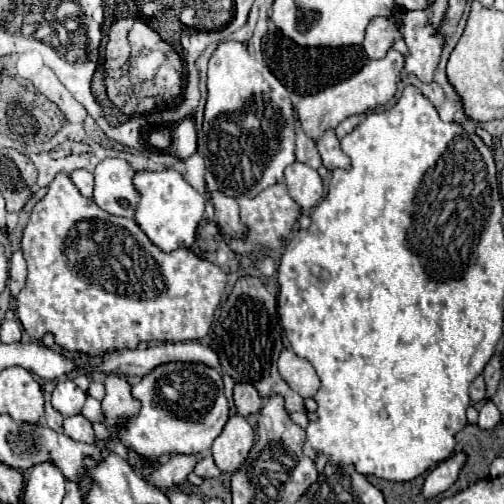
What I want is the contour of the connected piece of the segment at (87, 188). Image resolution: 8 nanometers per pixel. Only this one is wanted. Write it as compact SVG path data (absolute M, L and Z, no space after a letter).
M75 170L71 174L71 180L73 180L73 184L77 186L77 190L83 196L87 196L87 198L93 196L93 174L91 172L87 172L87 170Z

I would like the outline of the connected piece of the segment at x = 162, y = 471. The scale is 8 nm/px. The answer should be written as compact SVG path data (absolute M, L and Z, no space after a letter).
M171 456L167 464L161 464L161 468L155 468L151 476L147 476L145 480L159 490L167 490L185 482L187 476L193 472L195 464L197 464L197 456Z

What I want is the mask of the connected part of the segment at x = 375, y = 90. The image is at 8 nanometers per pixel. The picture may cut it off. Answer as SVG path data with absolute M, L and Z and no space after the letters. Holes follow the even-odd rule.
M389 50L385 58L371 60L365 64L357 74L353 74L349 80L343 80L327 90L317 92L315 96L297 96L295 98L295 110L301 114L301 128L309 138L319 138L321 132L329 128L337 128L339 122L343 122L347 116L363 114L367 110L375 110L383 104L387 104L397 90L397 80L403 70L405 56L397 50ZM301 102L301 104L299 104Z

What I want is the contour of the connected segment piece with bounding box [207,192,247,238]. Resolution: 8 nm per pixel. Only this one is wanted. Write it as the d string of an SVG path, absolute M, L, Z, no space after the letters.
M219 192L207 194L207 198L215 206L215 220L217 220L223 235L229 238L241 238L241 236L245 236L247 228L245 228L245 224L239 218L239 204L233 198L221 196Z

